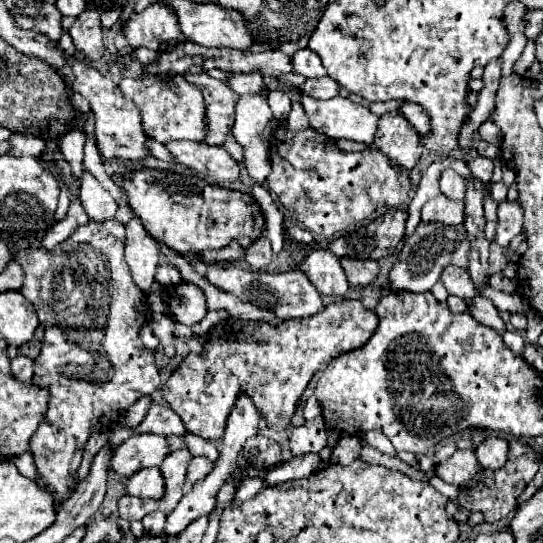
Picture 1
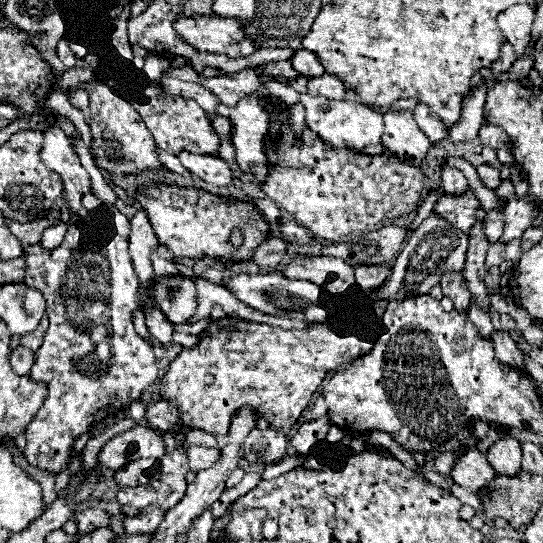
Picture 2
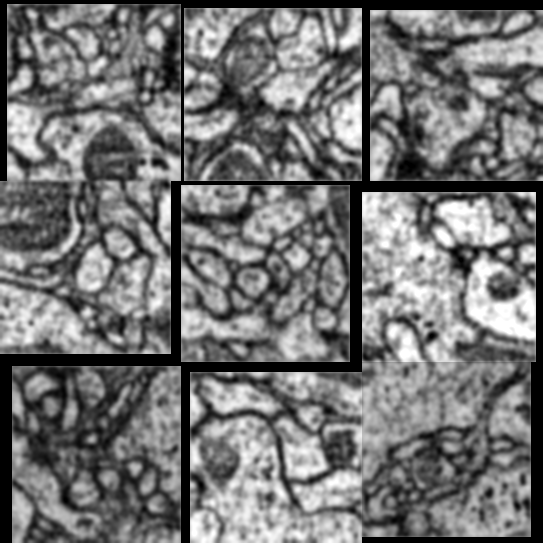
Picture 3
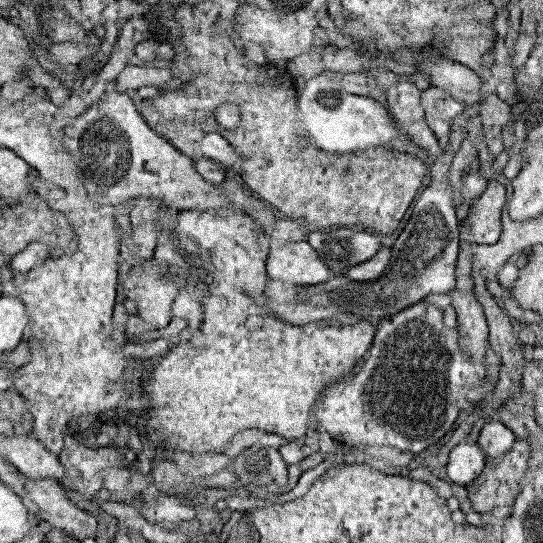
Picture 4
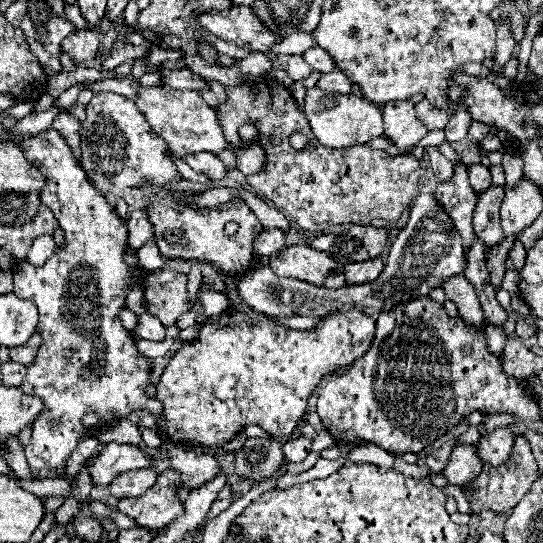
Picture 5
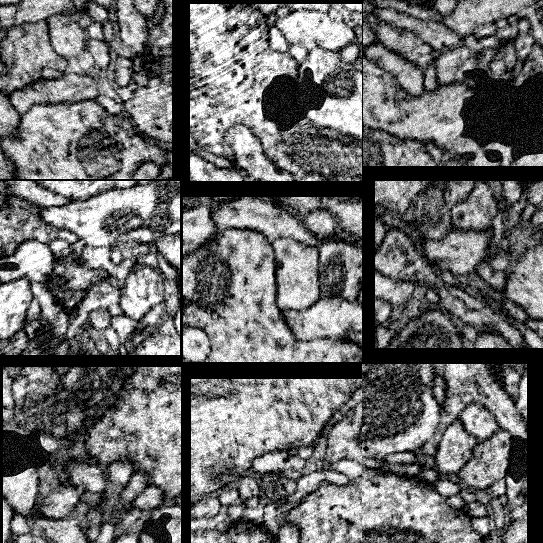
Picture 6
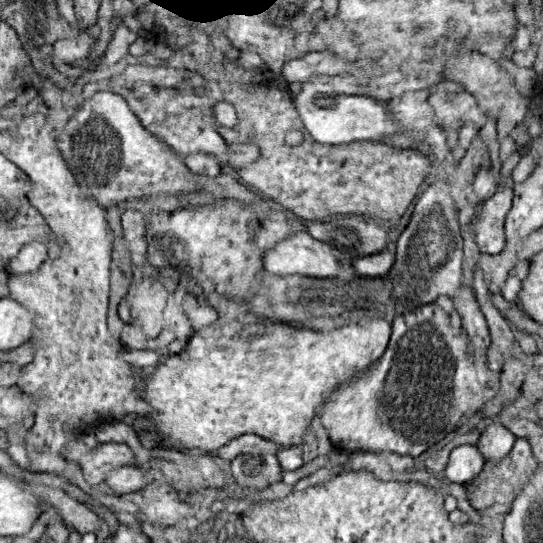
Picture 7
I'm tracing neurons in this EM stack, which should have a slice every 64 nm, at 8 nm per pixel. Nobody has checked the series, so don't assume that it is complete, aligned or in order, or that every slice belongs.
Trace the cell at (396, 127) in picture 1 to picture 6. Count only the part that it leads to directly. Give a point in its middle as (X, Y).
(405, 44)

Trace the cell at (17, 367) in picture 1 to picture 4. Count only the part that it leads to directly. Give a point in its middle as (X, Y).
(2, 380)

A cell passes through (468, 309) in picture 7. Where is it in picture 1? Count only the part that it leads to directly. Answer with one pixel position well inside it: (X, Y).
(457, 282)

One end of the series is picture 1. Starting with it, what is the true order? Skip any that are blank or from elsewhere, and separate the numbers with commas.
1, 2, 5, 7, 4, 3, 6

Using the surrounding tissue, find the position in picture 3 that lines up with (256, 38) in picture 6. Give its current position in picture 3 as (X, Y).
(417, 220)

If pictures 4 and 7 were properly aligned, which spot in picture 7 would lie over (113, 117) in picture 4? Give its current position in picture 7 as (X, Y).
(106, 117)

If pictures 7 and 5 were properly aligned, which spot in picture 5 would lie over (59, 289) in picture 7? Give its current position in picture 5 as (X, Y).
(63, 285)

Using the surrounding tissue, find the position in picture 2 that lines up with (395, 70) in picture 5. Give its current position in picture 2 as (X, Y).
(395, 71)

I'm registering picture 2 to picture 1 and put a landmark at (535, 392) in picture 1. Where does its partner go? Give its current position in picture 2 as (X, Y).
(530, 391)

